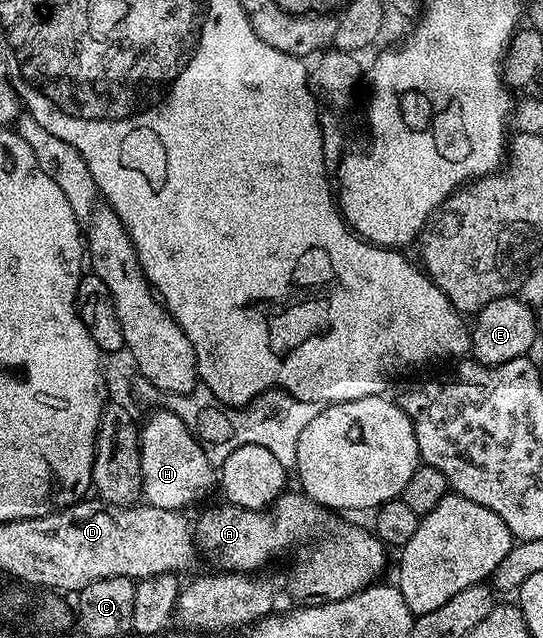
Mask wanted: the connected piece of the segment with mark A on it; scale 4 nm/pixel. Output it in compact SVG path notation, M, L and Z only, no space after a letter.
M285 492L272 503L271 506L263 510L251 510L250 508L242 508L241 506L233 506L231 504L223 504L224 506L212 506L204 515L201 516L197 522L194 522L194 537L196 539L196 548L201 555L204 554L213 562L213 567L219 568L224 572L256 572L259 571L259 566L264 566L268 561L271 560L275 554L280 554L283 550L292 550L295 546L304 546L305 554L297 560L292 566L292 571L288 574L288 586L286 582L286 590L289 590L294 597L297 598L297 603L303 604L304 606L317 606L323 602L337 602L338 600L346 600L350 596L354 596L366 589L366 587L373 585L377 581L376 578L384 570L384 565L388 562L389 551L386 549L383 542L376 537L375 533L371 529L363 530L360 526L351 526L348 522L339 522L339 517L334 516L333 511L329 510L327 506L320 506L314 500L310 500L302 492Z

